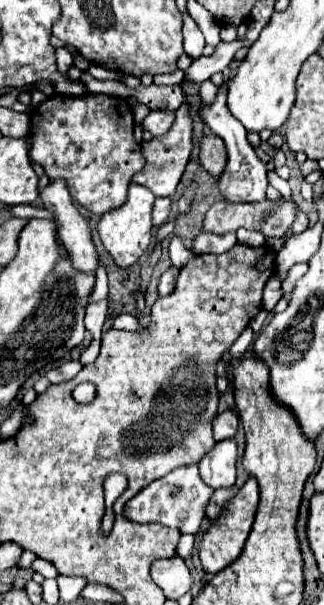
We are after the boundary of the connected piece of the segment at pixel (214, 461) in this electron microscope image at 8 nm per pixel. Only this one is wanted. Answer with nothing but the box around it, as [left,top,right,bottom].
[199,439,237,489]

